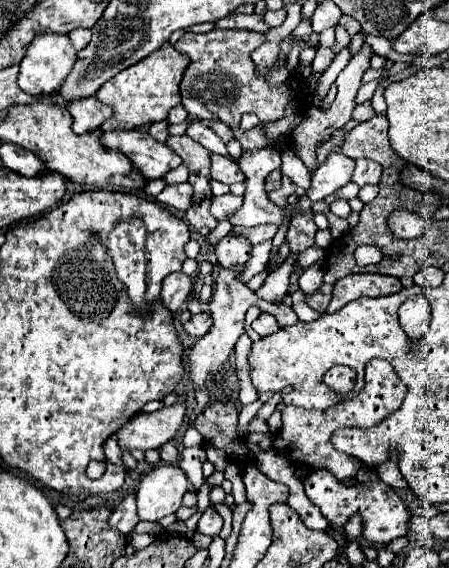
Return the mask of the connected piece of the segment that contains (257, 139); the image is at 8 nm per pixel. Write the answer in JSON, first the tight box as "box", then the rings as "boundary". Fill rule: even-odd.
{"box":[175,29,309,151],"boundary":[[[213,29],[209,33],[185,33],[177,43],[175,49],[189,57],[189,65],[183,73],[183,81],[179,85],[183,107],[189,111],[189,115],[195,115],[203,121],[217,119],[227,123],[235,137],[241,141],[243,151],[253,151],[267,145],[267,137],[263,133],[263,127],[257,125],[249,129],[247,133],[241,131],[239,123],[245,113],[255,113],[261,123],[277,121],[283,117],[285,105],[289,101],[295,101],[301,111],[307,111],[305,105],[309,105],[309,95],[303,91],[301,81],[289,77],[287,83],[279,87],[269,87],[265,77],[255,75],[255,65],[251,61],[251,53],[265,41],[263,33],[255,31],[239,31],[239,29]]]}

